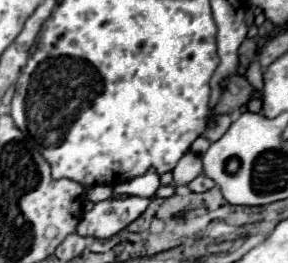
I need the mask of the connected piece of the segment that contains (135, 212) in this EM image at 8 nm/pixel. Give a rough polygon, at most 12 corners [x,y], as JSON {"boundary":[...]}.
{"boundary":[[143,197],[105,199],[77,233],[109,239],[149,205]]}

